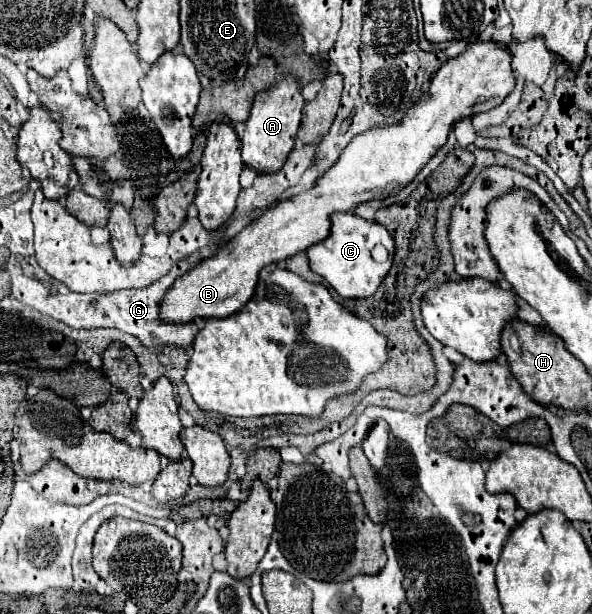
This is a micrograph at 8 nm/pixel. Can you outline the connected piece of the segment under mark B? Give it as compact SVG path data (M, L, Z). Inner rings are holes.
M477 41L469 45L461 55L449 59L439 67L435 77L431 79L429 87L429 97L421 99L415 107L409 109L409 113L403 117L399 125L393 127L379 127L373 131L367 131L365 135L357 135L341 153L339 161L315 183L315 187L301 191L285 201L279 201L271 211L261 215L257 221L247 225L239 235L235 235L225 247L219 249L219 253L211 259L203 259L193 271L189 271L185 277L177 279L173 283L171 291L167 291L163 305L161 305L161 319L163 321L179 321L187 323L195 317L229 317L237 309L241 309L255 291L257 275L259 271L269 265L283 261L299 251L305 251L307 247L315 245L317 241L323 241L329 235L329 215L333 211L351 211L355 205L371 201L371 199L383 199L387 195L395 195L401 187L405 187L419 171L421 167L429 161L429 157L445 143L449 129L457 119L471 117L475 113L489 111L497 107L515 87L515 73L511 67L511 51L497 43L497 41Z

